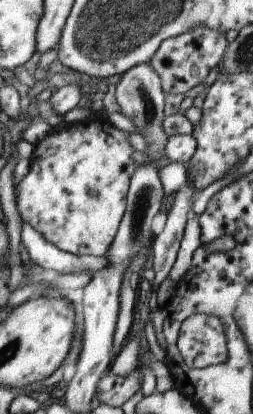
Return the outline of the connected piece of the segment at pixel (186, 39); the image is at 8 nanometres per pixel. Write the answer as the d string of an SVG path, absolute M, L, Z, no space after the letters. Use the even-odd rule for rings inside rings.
M195 27L179 36L162 40L147 63L159 77L163 92L185 94L187 90L197 86L209 74L211 68L217 66L226 44L225 35L218 31Z

